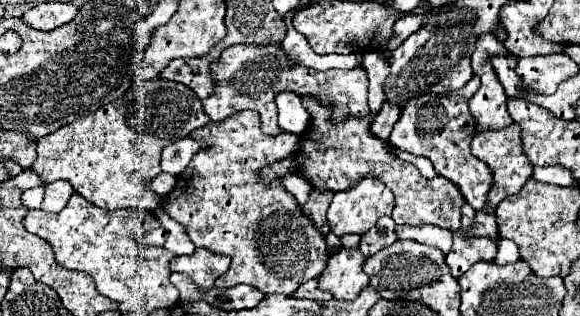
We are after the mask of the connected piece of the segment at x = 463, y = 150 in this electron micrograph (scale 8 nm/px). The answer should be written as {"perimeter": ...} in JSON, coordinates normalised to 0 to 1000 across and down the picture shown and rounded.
{"perimeter":[[[816,244],[795,288],[764,301],[733,294],[726,307],[705,313],[691,351],[691,377],[681,389],[671,453],[691,478],[743,503],[750,541],[778,566],[795,598],[805,642],[829,668],[840,649],[843,585],[850,585],[850,541],[812,484],[812,440],[822,421],[822,396],[816,396],[816,364],[809,358],[805,320],[822,294],[822,282],[826,250]]]}

